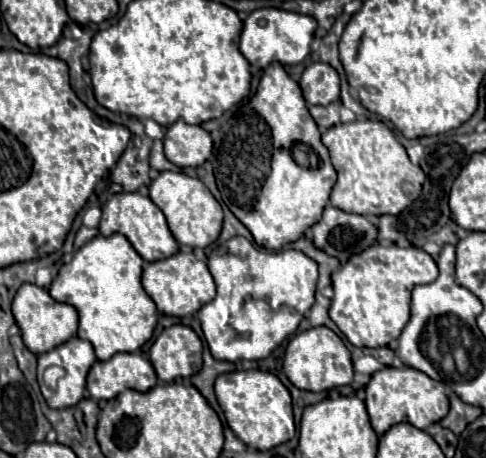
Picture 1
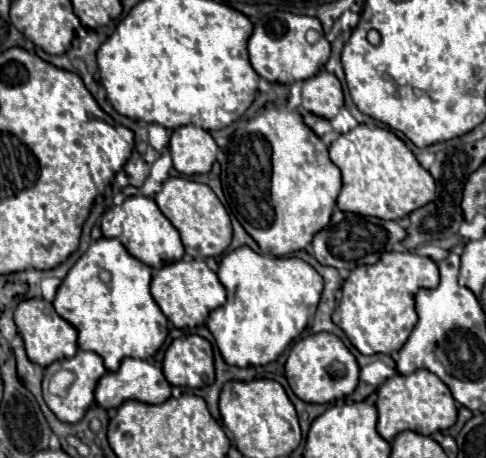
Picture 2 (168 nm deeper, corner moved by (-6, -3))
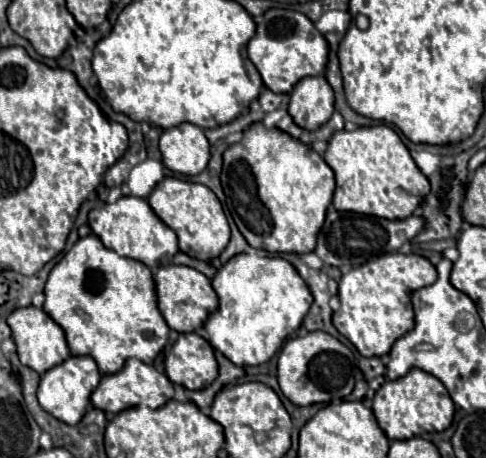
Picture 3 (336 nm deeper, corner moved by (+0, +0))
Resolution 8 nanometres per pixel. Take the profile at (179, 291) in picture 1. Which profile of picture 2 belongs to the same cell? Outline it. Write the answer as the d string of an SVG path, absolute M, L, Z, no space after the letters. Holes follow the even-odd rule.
M178 260L160 268L152 278L152 296L164 316L176 328L194 328L204 324L208 314L226 302L224 286L204 260Z

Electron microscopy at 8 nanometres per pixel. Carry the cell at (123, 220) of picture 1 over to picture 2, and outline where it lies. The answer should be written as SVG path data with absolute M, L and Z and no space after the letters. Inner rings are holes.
M136 194L136 196L126 198L120 206L108 208L102 216L100 228L106 238L120 240L132 256L136 256L150 268L158 270L166 264L172 264L184 258L184 246L182 246L178 230L170 224L170 220L160 212L156 202L148 196Z

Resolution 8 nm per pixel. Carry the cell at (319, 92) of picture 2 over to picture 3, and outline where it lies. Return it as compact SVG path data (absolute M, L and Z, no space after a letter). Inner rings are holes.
M322 75L302 79L290 93L288 115L294 119L298 127L302 127L308 133L328 123L332 111L334 93Z

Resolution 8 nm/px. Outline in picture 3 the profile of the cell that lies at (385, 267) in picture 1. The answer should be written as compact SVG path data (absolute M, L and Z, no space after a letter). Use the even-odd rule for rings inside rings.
M386 253L358 269L342 275L338 287L340 309L334 313L334 327L358 349L362 357L382 357L390 353L396 339L414 329L412 293L434 283L436 267L414 253Z

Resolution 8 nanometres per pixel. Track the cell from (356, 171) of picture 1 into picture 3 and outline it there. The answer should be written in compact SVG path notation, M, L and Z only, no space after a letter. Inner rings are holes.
M388 125L336 131L328 141L324 161L336 175L334 207L338 211L352 211L384 219L406 219L430 193L428 179L416 167L398 133Z

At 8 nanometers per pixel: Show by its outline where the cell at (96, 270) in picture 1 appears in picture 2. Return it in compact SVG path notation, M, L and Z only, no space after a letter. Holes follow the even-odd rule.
M100 238L80 256L62 280L54 308L78 330L78 346L102 356L106 370L116 372L122 358L152 358L168 334L168 318L150 294L152 268L128 254L116 238ZM100 270L110 272L110 282L100 280Z

